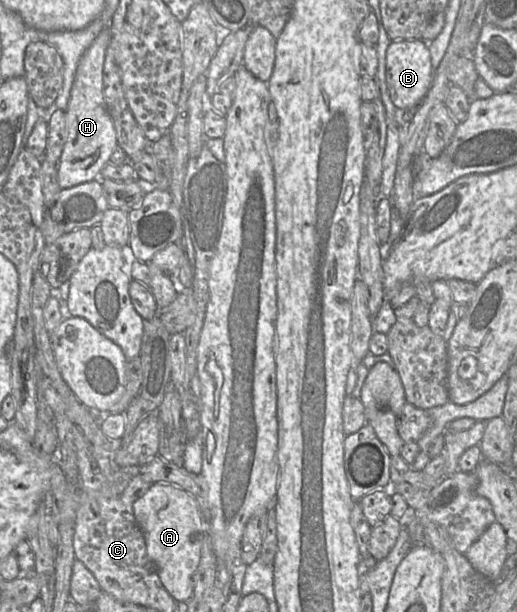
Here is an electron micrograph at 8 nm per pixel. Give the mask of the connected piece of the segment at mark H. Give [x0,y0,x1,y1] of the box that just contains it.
[57,28,117,189]

